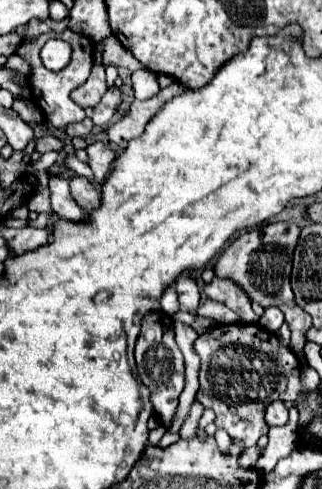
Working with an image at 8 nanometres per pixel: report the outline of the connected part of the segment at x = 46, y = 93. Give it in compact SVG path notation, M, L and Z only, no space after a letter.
M62 31L58 37L62 41L68 41L72 45L72 61L68 63L66 69L54 73L54 71L48 71L42 61L40 61L40 49L42 45L50 39L52 35L40 35L36 41L26 41L20 45L20 49L16 51L20 57L24 57L30 65L32 65L32 75L30 75L30 83L32 83L32 101L38 103L38 107L46 113L46 121L56 127L56 129L64 129L68 123L76 123L76 121L82 121L86 115L84 115L84 109L78 107L72 99L70 99L70 91L84 85L84 81L88 79L90 75L90 69L92 69L92 51L94 51L94 43L88 39L88 37L80 37L72 31Z

